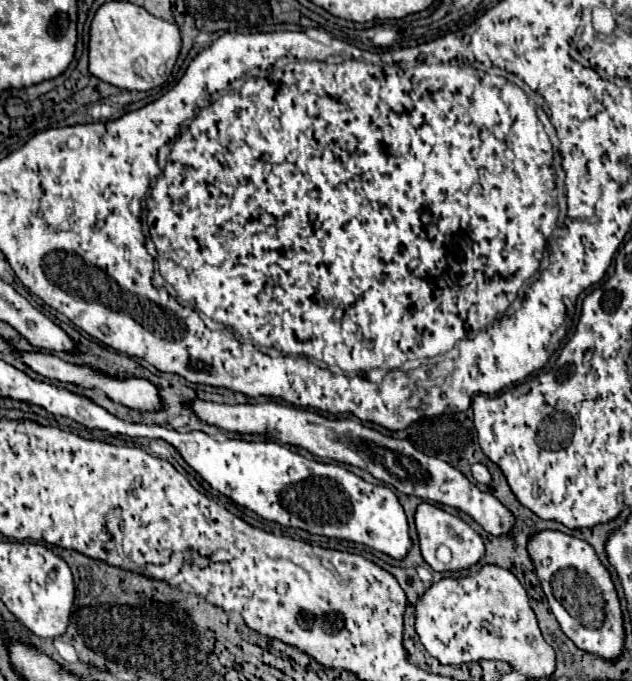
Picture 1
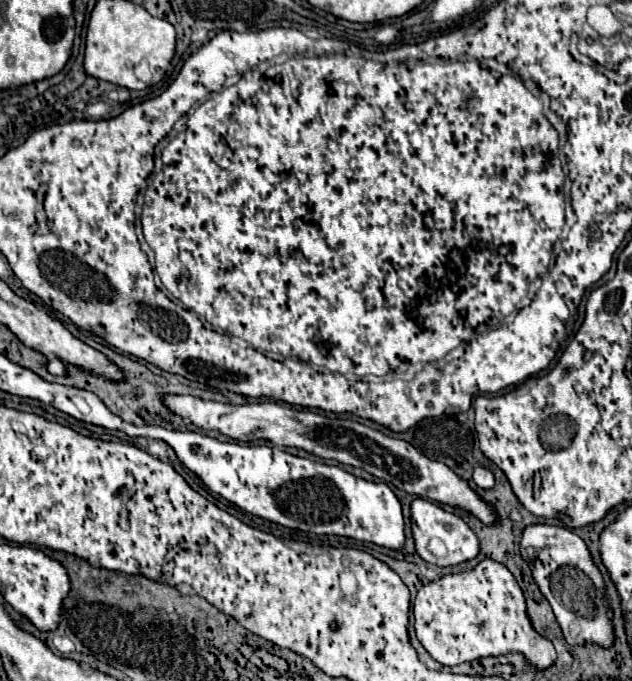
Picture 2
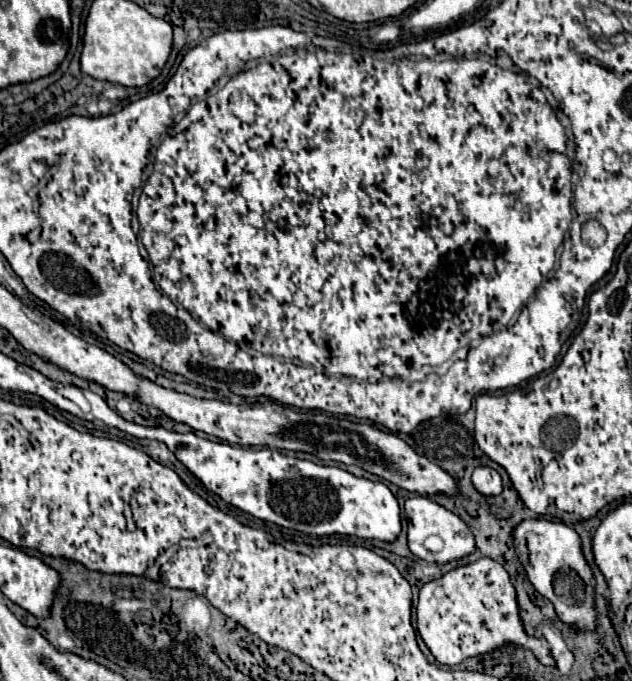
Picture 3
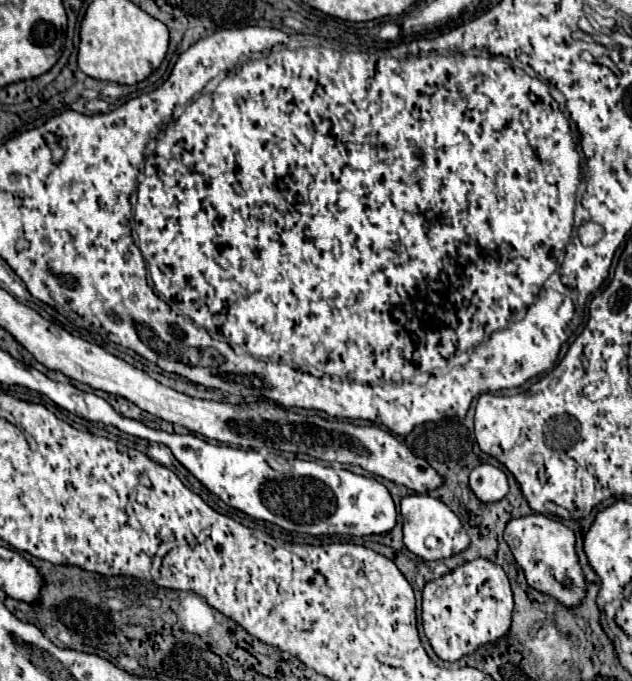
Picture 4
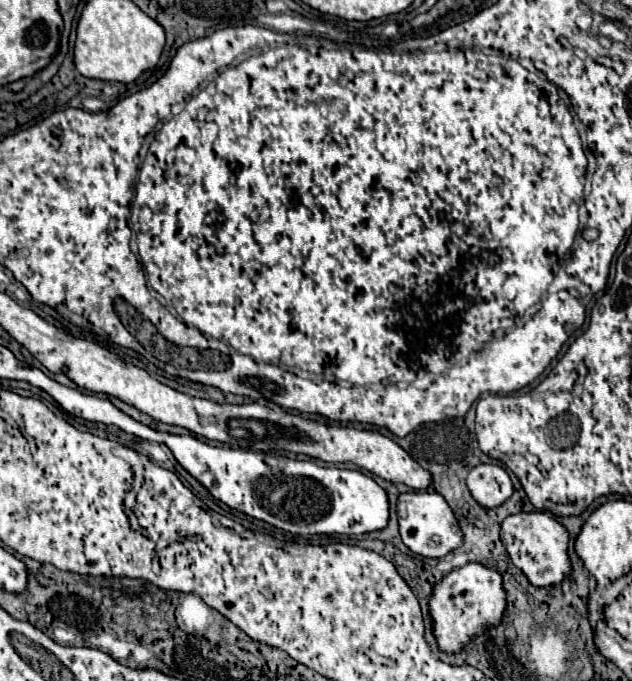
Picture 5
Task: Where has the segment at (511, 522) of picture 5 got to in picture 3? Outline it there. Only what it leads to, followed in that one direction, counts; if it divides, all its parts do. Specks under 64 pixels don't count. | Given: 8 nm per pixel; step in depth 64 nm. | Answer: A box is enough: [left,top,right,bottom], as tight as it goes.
[512,518,596,630]

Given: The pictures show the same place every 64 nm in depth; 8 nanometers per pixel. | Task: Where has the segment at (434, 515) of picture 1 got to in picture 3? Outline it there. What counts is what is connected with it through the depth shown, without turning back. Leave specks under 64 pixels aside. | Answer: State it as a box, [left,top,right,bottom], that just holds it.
[404,496,474,564]

